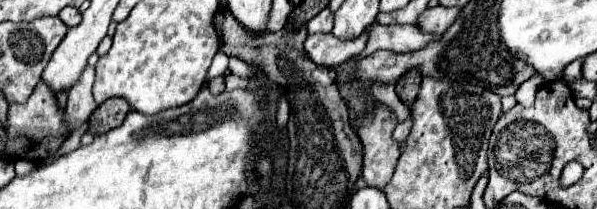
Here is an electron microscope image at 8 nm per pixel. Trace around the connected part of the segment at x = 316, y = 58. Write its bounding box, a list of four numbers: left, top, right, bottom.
[304,28,368,66]

